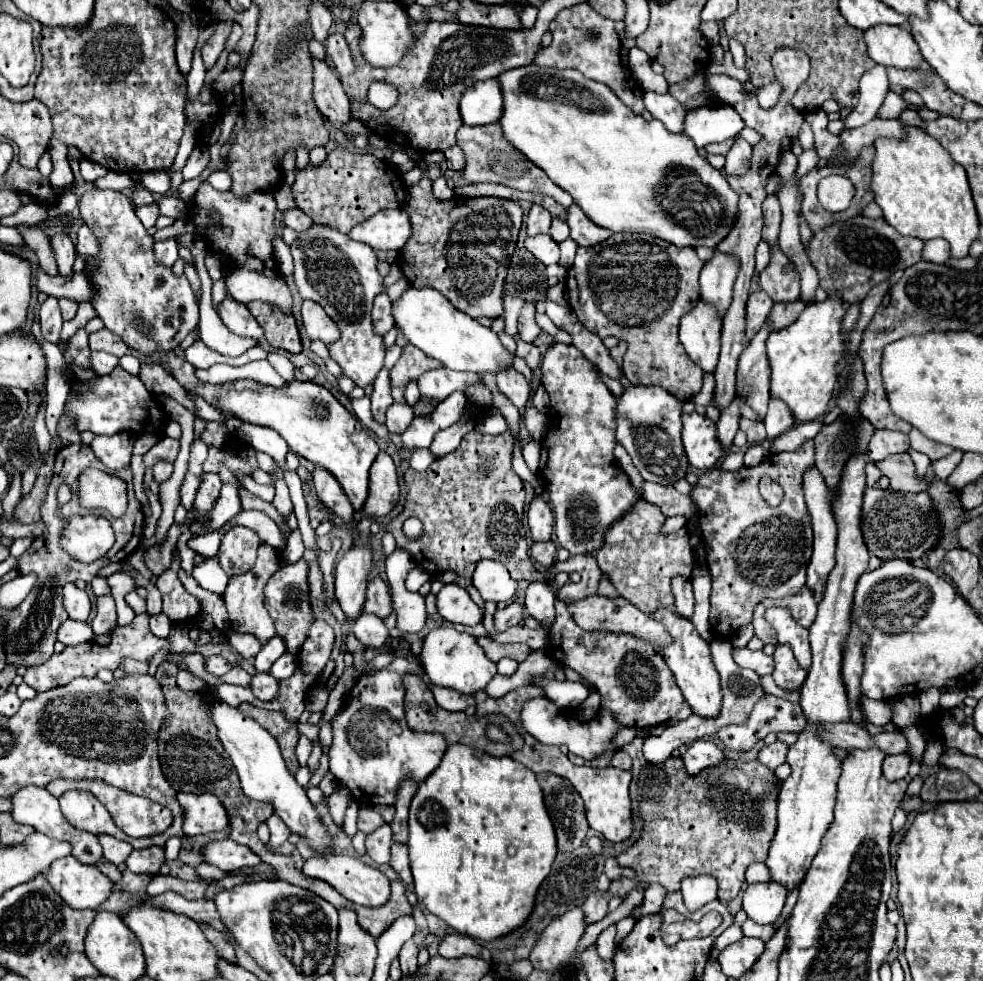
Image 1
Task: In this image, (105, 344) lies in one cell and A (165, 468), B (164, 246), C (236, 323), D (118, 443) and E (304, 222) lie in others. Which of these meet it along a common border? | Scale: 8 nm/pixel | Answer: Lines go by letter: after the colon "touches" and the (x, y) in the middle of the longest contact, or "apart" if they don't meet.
A: apart
B: apart
C: apart
D: apart
E: apart

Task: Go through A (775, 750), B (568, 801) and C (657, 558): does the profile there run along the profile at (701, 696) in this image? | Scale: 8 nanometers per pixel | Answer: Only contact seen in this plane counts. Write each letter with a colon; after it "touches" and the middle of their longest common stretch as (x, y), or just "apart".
A: apart
B: apart
C: touches (663, 608)

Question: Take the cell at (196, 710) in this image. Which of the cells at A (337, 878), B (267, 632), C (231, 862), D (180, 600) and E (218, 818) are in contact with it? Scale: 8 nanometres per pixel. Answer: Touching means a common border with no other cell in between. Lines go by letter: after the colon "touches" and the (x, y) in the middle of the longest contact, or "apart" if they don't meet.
A: touches (329, 884)
B: apart
C: touches (248, 847)
D: apart
E: touches (215, 796)

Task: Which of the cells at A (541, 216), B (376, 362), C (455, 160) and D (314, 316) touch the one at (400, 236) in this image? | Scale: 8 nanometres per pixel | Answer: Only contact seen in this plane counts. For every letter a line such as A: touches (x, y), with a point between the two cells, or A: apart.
A: apart
B: touches (360, 242)
C: apart
D: apart

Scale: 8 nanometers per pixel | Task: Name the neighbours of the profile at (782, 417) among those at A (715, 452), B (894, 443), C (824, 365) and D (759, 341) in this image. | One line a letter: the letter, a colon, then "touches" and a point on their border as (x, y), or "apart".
A: apart
B: apart
C: touches (788, 405)
D: touches (766, 408)

